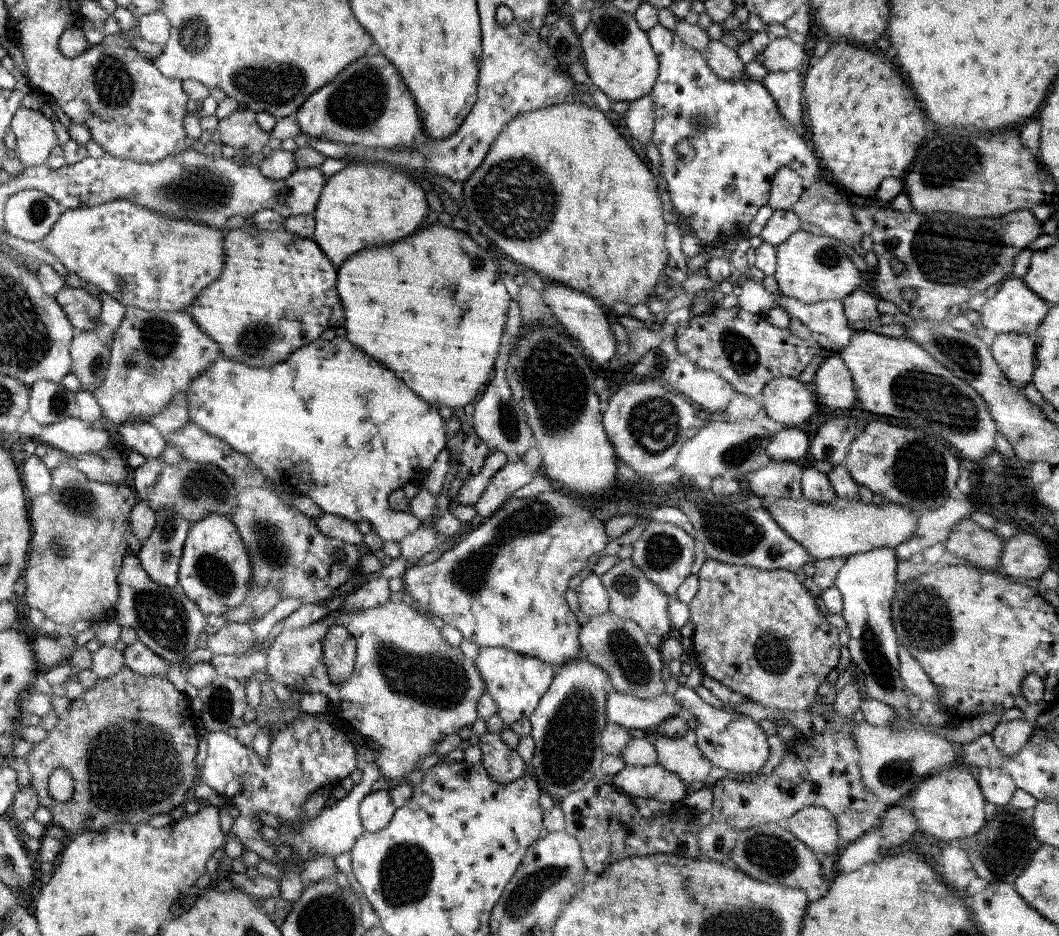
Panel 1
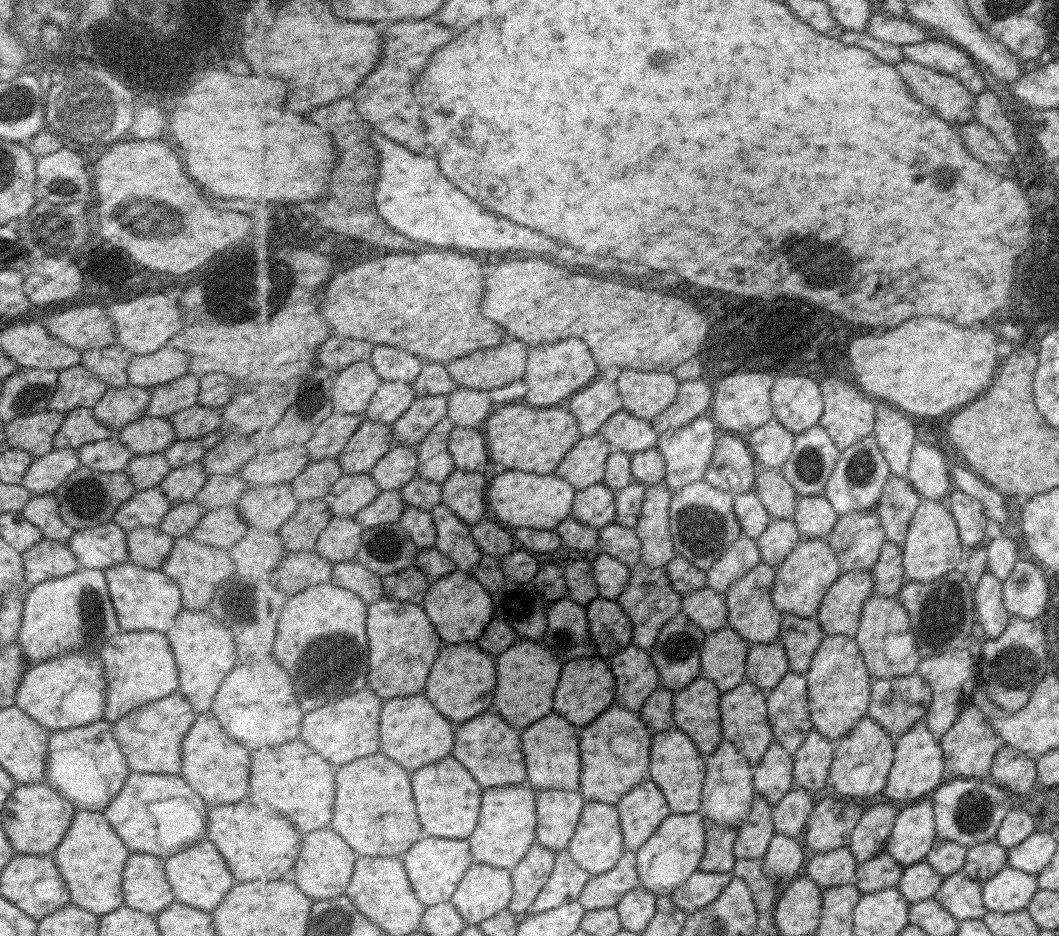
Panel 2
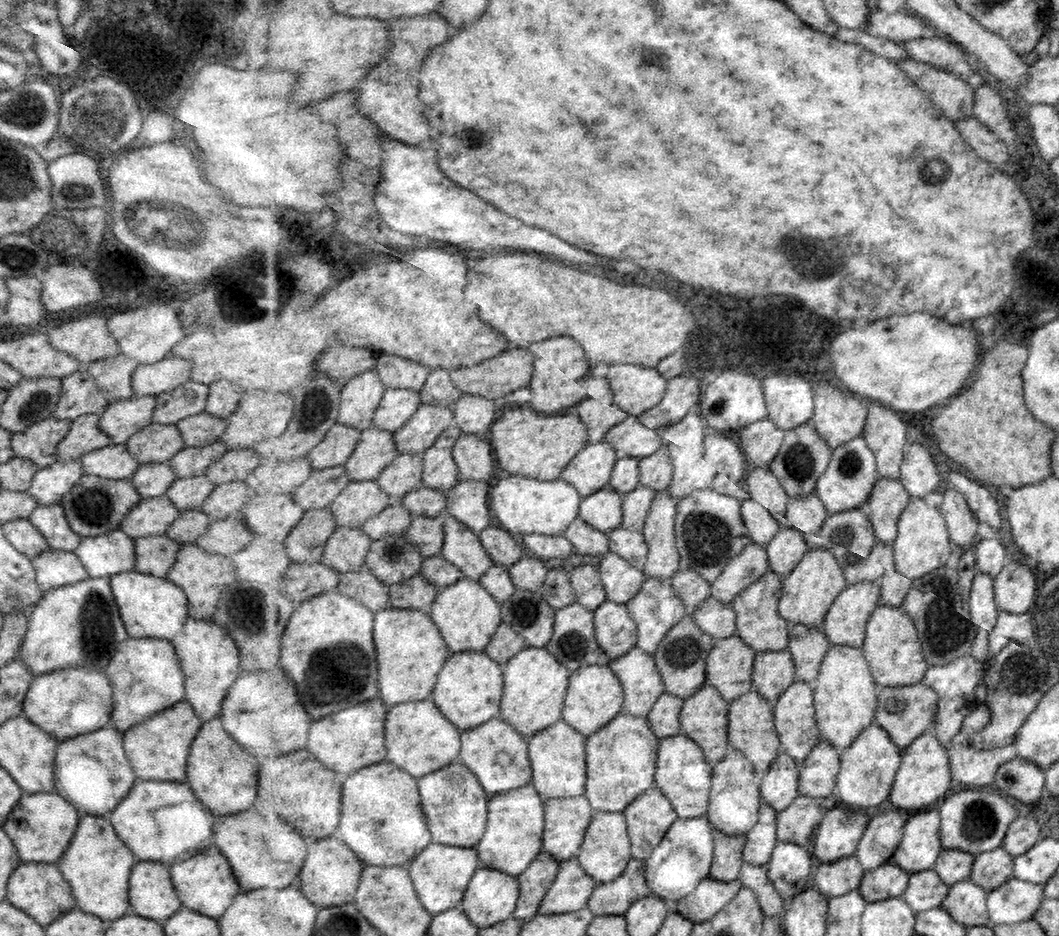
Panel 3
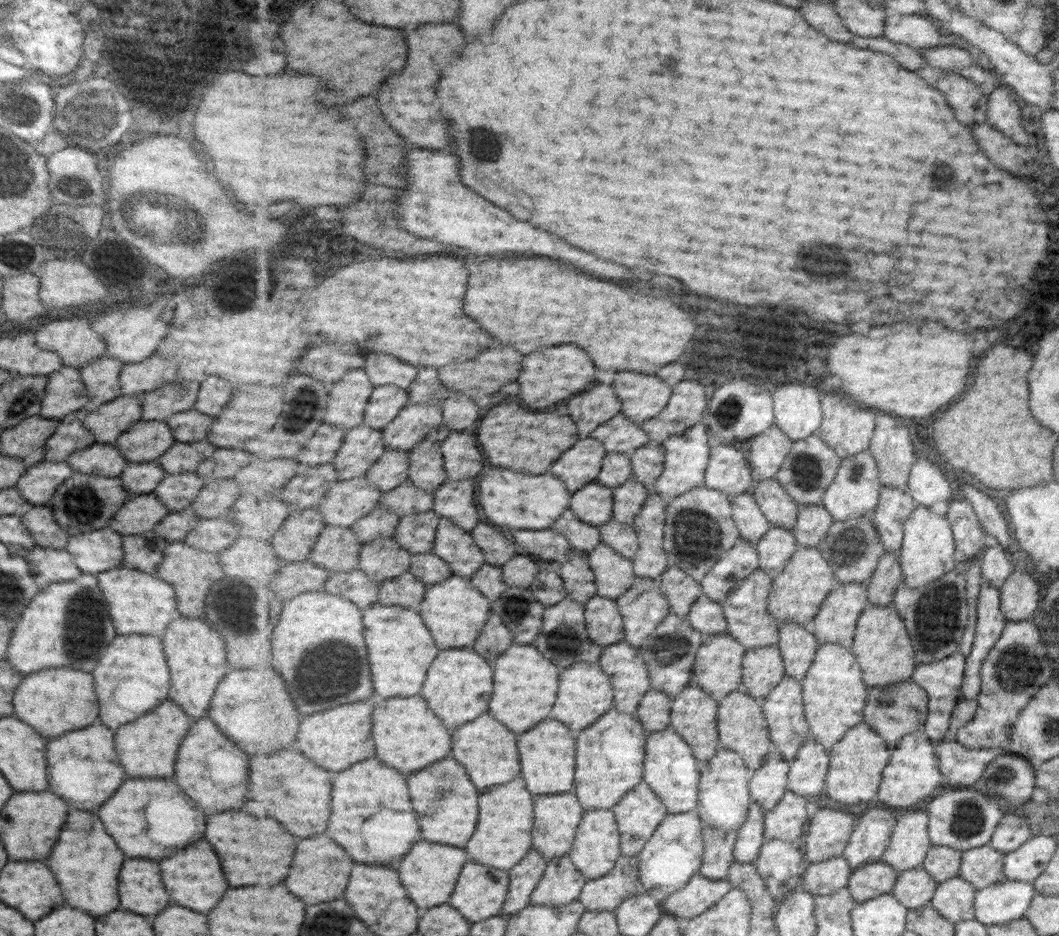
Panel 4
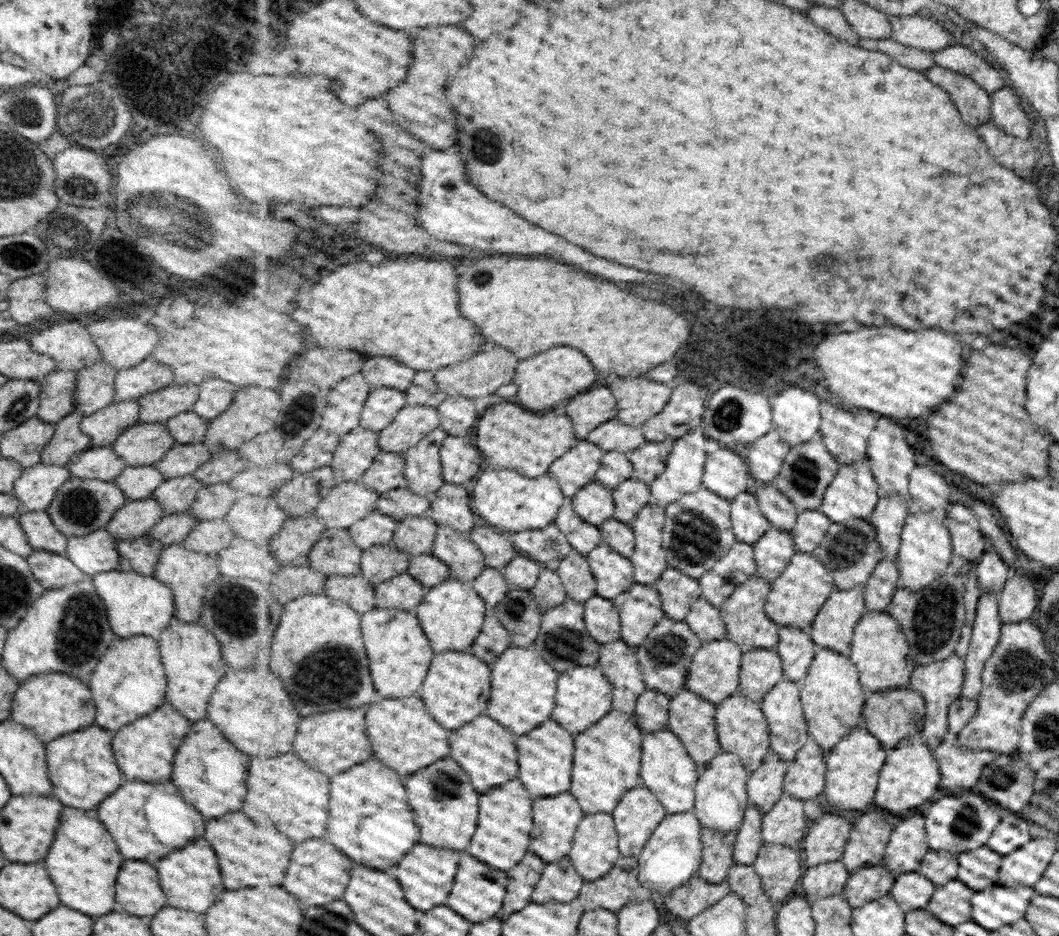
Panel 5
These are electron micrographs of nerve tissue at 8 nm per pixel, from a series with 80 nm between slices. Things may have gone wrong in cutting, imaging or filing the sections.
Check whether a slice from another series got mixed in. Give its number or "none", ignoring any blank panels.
1

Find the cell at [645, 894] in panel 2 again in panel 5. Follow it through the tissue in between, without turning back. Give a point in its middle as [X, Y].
[638, 921]

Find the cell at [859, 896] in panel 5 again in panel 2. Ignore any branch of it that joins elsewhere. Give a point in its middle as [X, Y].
[885, 872]

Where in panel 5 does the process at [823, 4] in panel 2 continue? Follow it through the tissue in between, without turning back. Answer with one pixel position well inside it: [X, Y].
[832, 19]

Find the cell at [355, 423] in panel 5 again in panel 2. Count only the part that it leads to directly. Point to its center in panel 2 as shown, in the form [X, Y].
[354, 389]

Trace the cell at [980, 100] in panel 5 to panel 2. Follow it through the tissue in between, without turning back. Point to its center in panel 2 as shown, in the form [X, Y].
[958, 104]

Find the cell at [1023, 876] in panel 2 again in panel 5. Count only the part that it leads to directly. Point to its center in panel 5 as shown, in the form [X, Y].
[999, 906]

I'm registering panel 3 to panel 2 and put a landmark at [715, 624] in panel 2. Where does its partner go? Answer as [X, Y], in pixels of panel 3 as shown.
[724, 629]

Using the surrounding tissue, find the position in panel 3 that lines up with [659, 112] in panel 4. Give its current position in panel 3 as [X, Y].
[650, 107]

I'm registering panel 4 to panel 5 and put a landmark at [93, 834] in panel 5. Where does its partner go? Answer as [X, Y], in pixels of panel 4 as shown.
[93, 834]

